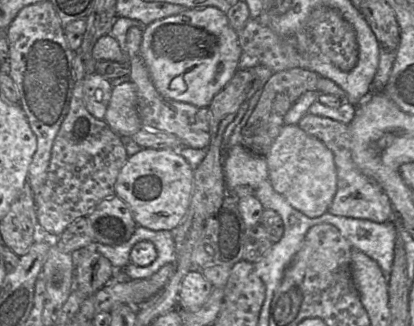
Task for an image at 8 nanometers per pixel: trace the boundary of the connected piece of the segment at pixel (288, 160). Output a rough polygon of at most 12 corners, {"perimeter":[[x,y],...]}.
{"perimeter":[[283,125],[265,159],[272,187],[309,218],[337,190],[333,154]]}

